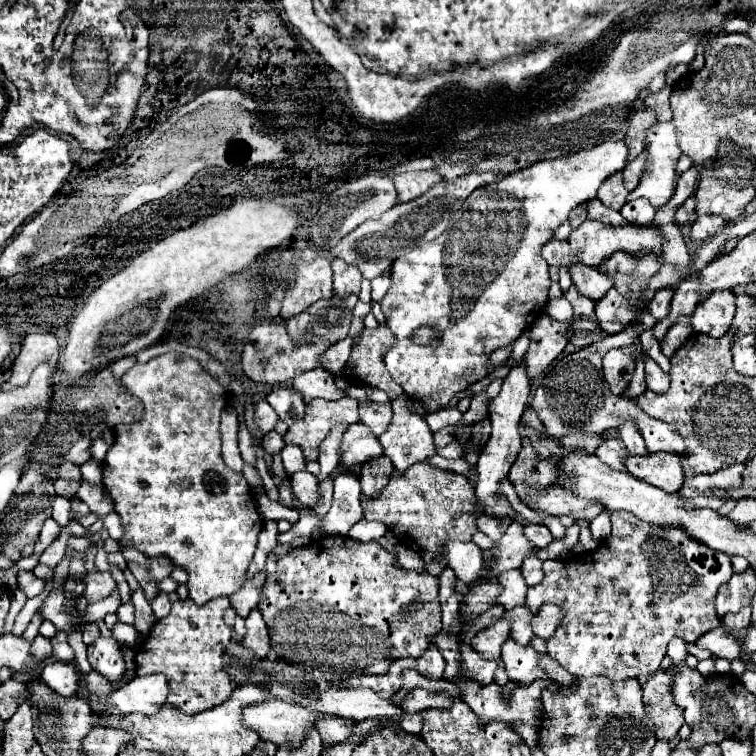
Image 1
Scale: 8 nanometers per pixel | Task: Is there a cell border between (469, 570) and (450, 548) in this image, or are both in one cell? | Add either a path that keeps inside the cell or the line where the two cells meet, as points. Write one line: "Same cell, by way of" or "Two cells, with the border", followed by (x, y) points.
Same cell, by way of (463, 557)

